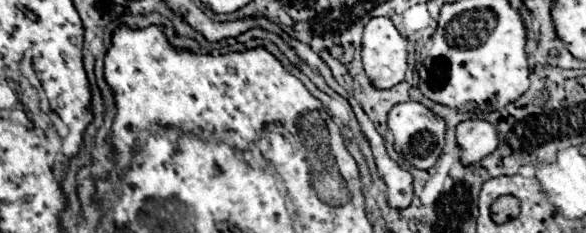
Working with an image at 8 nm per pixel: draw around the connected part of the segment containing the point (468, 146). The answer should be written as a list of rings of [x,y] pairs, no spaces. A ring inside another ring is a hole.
[[[469,119],[457,125],[457,145],[461,149],[461,163],[475,165],[497,147],[497,129],[483,119]]]

